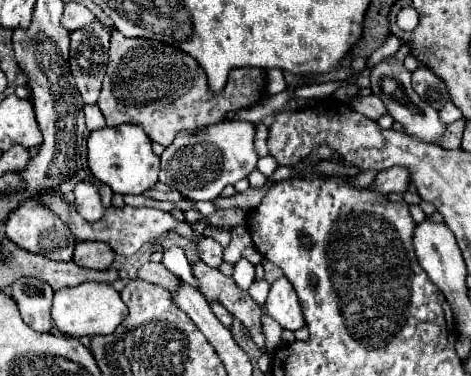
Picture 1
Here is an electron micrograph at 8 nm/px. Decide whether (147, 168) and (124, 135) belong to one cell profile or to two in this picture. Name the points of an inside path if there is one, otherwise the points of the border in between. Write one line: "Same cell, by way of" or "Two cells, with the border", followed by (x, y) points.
Same cell, by way of (143, 168)

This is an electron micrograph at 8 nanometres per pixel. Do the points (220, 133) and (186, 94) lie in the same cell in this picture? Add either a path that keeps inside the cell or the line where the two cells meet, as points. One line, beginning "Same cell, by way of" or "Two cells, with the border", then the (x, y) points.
Two cells, with the border (165, 147), (169, 147), (173, 143), (179, 132), (197, 131), (205, 128), (205, 126), (215, 125), (217, 122), (226, 119)

